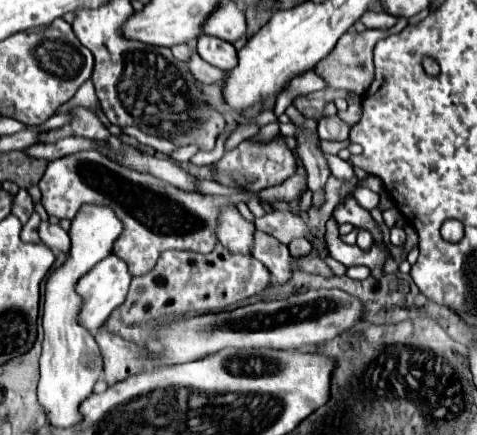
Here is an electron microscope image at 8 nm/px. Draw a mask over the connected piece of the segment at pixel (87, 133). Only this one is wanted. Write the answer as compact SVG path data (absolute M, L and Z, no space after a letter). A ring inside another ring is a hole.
M73 108L71 114L75 116L71 124L45 132L41 136L41 142L57 142L59 138L65 138L65 136L83 136L83 138L93 138L93 140L109 138L109 130L97 120L93 112L85 108Z

